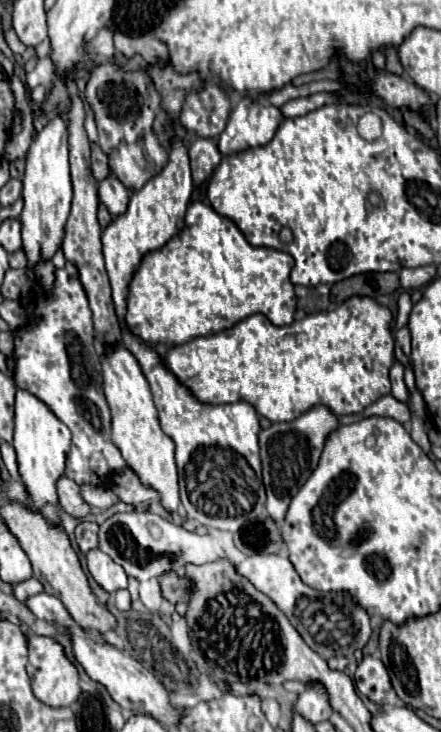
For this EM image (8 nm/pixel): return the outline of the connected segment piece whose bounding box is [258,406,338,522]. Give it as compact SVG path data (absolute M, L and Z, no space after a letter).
M314 406L292 422L276 422L266 430L260 430L260 460L262 460L262 484L266 488L266 510L274 520L282 520L288 508L288 500L308 480L310 472L318 466L326 436L338 428L338 418L326 406Z

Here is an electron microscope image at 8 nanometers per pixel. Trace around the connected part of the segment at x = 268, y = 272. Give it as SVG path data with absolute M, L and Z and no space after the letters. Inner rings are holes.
M200 201L189 205L184 221L184 230L164 248L146 254L134 272L128 292L126 324L136 336L152 344L184 344L192 338L210 336L232 328L256 312L268 316L276 326L284 326L294 320L296 294L294 284L290 282L294 258L288 252L252 246L230 218L220 216L212 206Z

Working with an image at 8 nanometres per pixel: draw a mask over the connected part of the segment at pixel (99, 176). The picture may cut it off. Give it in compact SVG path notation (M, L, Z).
M92 144L90 162L92 162L92 174L98 182L102 182L104 178L108 178L112 174L110 166L108 166L108 156L102 152L102 148L98 144Z

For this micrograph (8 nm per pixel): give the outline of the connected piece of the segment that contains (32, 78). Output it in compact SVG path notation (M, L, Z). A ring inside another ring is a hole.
M44 56L44 58L38 62L38 66L36 66L28 76L26 76L26 82L28 82L30 90L32 90L34 86L38 86L38 84L50 88L52 82L54 82L54 78L56 78L54 62L52 62L50 56Z

